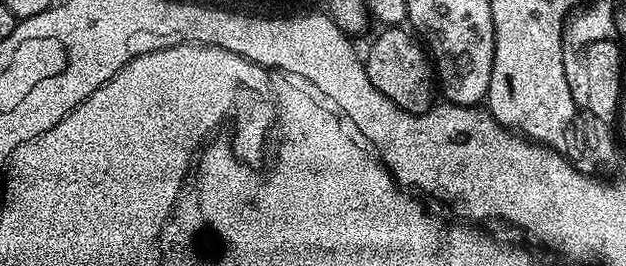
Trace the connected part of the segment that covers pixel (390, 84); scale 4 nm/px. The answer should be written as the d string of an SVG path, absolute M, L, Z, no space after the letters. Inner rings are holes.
M402 27L385 28L364 57L367 76L374 87L403 111L421 115L435 104L436 73L421 42Z

